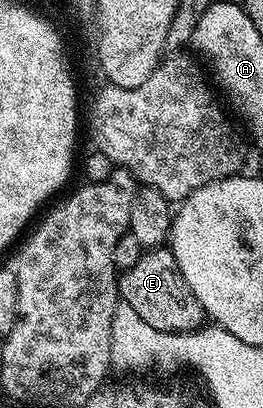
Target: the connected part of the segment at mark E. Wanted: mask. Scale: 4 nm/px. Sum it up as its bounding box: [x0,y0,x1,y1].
[116,247,205,333]

